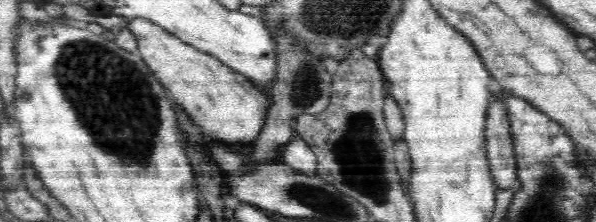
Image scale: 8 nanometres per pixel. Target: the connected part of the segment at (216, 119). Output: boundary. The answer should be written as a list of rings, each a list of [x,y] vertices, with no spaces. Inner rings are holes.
[[[130,19],[126,28],[135,36],[138,43],[137,52],[142,56],[143,62],[158,77],[159,83],[163,83],[163,88],[167,89],[167,97],[173,103],[178,104],[190,119],[193,119],[193,123],[198,125],[202,133],[213,135],[215,141],[227,142],[227,146],[252,147],[255,138],[266,127],[266,117],[270,110],[271,101],[266,97],[264,91],[257,89],[254,83],[247,80],[247,77],[241,72],[237,73],[233,68],[219,62],[214,55],[195,49],[191,44],[185,43],[160,25],[149,22],[148,19]]]

